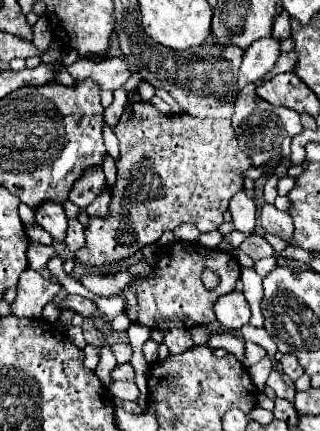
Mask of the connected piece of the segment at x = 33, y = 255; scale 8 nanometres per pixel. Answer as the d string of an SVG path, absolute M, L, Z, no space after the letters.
M30 243L30 247L28 247L28 267L34 269L34 271L38 271L38 269L46 267L48 261L50 261L54 255L56 255L56 249L54 249L52 245L46 247L46 245Z

